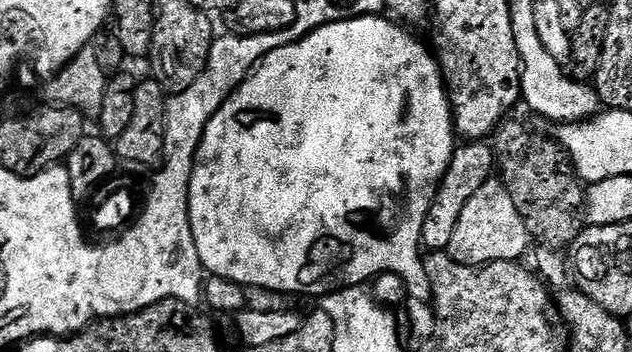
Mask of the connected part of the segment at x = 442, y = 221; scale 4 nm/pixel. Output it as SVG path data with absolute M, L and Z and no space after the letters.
M466 141L455 146L454 156L446 170L446 176L438 187L436 197L422 226L422 247L427 252L446 251L449 248L452 233L456 233L456 221L460 221L460 213L464 213L464 205L468 205L469 199L476 194L476 189L480 189L480 185L487 183L495 171L496 156L489 142Z

